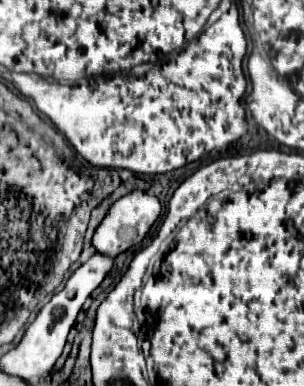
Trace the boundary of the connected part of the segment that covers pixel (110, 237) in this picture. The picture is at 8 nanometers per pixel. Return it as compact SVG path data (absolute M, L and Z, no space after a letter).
M130 191L128 195L120 197L106 213L106 217L102 219L102 223L98 225L96 233L94 233L94 247L96 251L104 251L110 257L116 257L118 253L130 249L132 245L140 243L144 239L144 235L148 233L148 229L152 227L152 223L158 219L162 211L162 205L158 201L156 195L150 195L146 191Z

